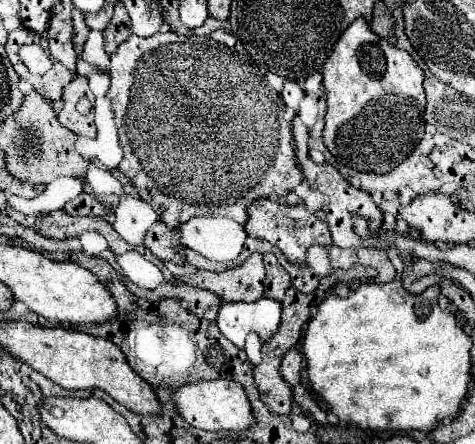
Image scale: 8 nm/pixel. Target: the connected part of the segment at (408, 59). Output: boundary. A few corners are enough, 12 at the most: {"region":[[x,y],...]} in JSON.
{"region":[[364,17],[322,65],[324,145],[388,173],[424,137],[424,71]]}

